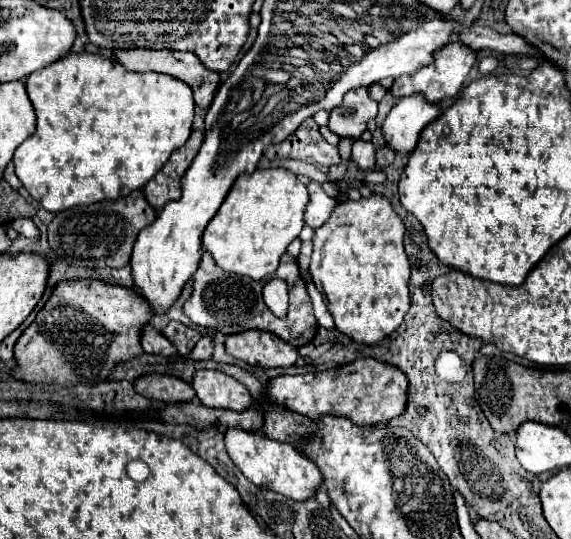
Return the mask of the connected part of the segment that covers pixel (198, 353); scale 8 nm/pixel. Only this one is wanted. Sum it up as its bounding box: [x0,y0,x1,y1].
[185,337,213,361]

